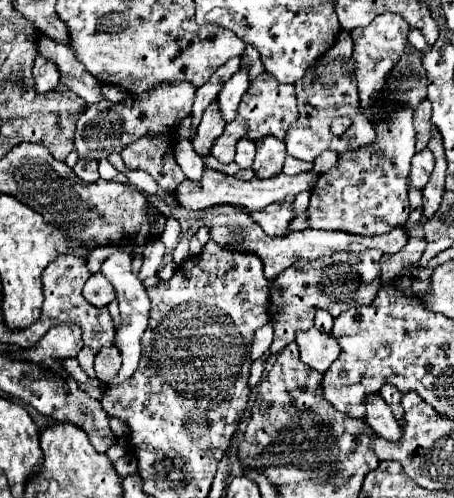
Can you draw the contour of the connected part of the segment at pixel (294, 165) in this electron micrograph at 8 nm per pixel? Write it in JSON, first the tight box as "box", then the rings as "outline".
{"box":[284,156,312,174],"outline":[[[288,156],[286,158],[286,162],[284,162],[284,174],[296,174],[296,172],[306,172],[306,170],[310,170],[312,168],[312,162],[304,162],[304,160],[296,160],[296,158],[292,158],[292,156]]]}

